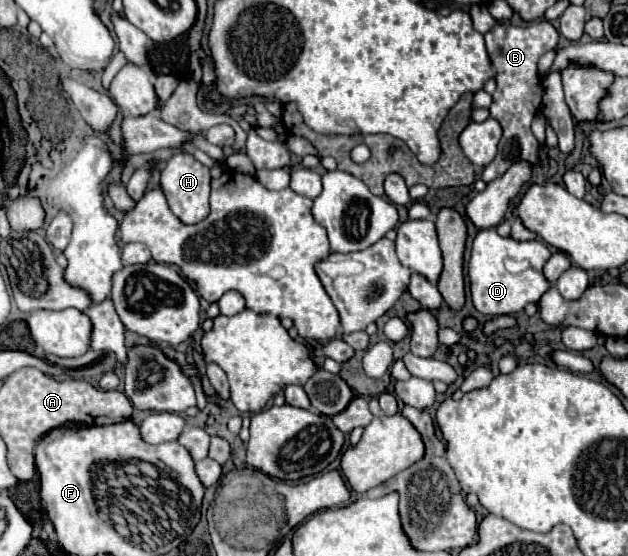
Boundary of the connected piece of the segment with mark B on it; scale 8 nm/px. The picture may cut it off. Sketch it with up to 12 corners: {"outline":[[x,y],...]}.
{"outline":[[547,21],[495,23],[485,33],[489,111],[503,127],[481,175],[541,167],[531,121],[543,97],[537,61],[559,41]]}

